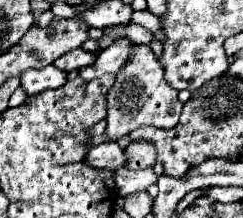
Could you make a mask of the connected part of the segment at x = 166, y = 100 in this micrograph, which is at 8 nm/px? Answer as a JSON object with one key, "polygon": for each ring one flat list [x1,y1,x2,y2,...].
{"polygon":[[144,44,134,46,130,60,126,62,124,70,116,76,116,84,108,92,106,136,110,136,110,140,118,140,146,124,152,124,156,128,172,128,178,124,180,110,182,102,178,100,178,90,174,90,164,80,164,70,156,60,152,48]]}

